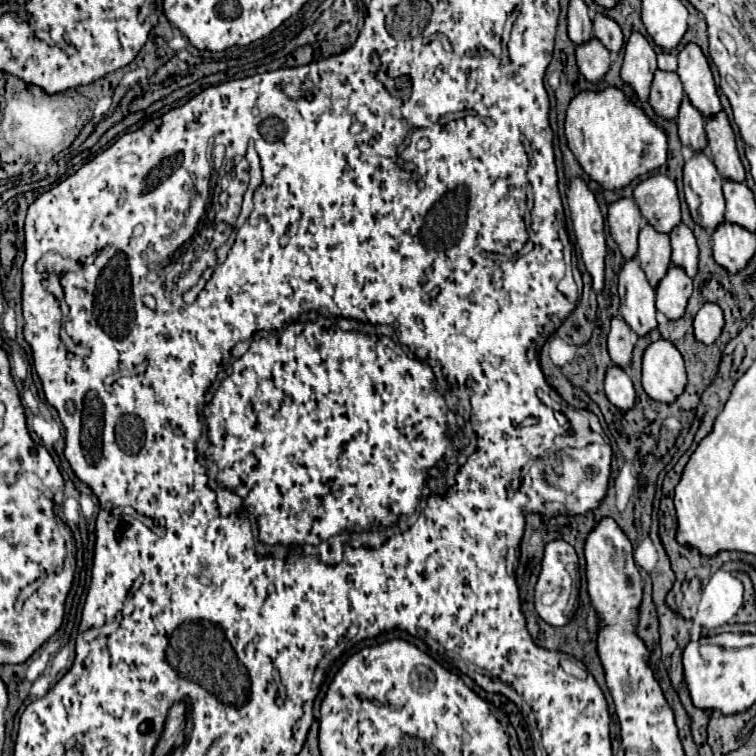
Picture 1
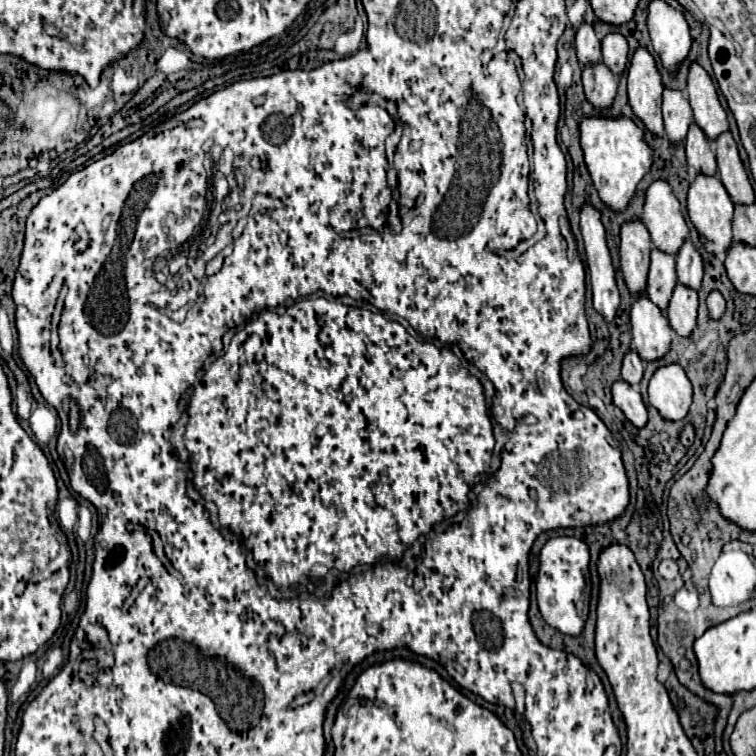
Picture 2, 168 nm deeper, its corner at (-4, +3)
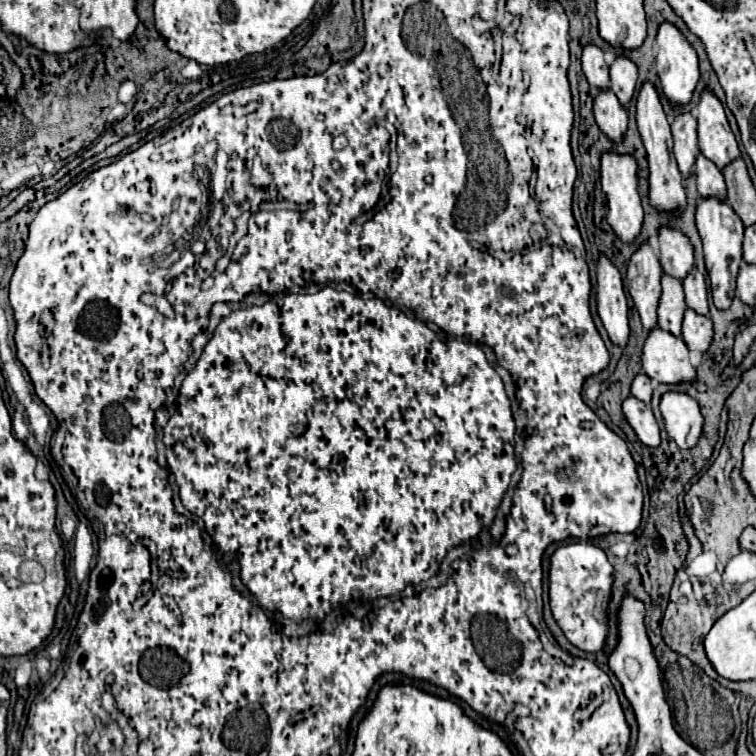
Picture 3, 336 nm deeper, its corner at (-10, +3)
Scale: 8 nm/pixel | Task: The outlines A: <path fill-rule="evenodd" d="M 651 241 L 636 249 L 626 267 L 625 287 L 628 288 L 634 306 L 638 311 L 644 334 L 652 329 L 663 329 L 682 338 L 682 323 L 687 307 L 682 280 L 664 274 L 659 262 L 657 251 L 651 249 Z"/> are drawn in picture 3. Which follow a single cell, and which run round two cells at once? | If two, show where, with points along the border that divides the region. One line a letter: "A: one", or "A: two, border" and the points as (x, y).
A: two, border (663, 273), (660, 276), (661, 292), (657, 306), (658, 327)

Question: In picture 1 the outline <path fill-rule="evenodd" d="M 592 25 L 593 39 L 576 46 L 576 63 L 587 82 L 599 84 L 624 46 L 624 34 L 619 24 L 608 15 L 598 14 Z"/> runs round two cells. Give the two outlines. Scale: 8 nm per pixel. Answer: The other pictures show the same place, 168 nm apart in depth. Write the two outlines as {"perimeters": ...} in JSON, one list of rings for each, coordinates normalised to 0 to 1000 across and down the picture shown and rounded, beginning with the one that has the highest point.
{"perimeters":[[[[791,19],[783,28],[786,50],[813,75],[825,61],[825,45],[819,32],[804,20]]],[[[786,50],[762,61],[762,83],[769,99],[780,111],[792,111],[806,94],[811,73],[802,67],[795,54]]]]}

